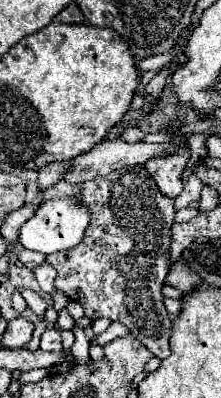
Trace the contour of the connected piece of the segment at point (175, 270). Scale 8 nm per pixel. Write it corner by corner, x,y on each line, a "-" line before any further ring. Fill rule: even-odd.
177,260
177,262
169,268
169,274
167,274
167,278
165,278
165,284
173,286
173,288
179,288
181,292
185,292
185,290
189,292
189,290
193,290
195,286
199,286
201,280
199,280
199,276
197,276
189,266
185,266
185,262

